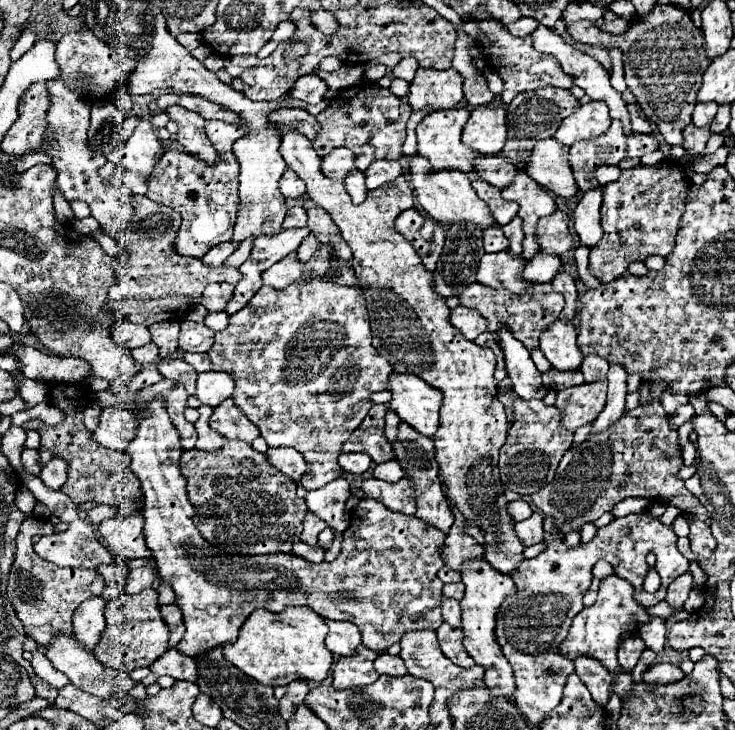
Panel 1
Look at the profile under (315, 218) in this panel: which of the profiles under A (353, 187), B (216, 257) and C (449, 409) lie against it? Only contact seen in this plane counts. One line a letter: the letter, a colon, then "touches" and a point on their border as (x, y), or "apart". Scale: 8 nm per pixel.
A: apart
B: apart
C: touches (329, 216)

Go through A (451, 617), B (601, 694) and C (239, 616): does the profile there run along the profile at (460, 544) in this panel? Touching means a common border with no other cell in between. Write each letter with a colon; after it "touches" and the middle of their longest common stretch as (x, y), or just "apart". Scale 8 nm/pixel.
A: apart
B: apart
C: touches (441, 550)

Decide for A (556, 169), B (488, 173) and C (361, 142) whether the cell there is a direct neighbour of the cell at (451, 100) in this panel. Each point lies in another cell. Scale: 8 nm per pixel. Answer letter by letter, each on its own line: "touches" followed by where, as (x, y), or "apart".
A: apart
B: apart
C: touches (409, 104)

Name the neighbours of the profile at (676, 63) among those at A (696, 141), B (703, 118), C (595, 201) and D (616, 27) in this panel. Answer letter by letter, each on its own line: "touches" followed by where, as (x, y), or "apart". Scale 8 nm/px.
A: touches (682, 132)
B: touches (692, 111)
C: apart
D: touches (612, 32)

